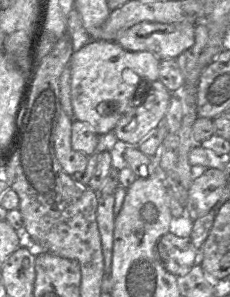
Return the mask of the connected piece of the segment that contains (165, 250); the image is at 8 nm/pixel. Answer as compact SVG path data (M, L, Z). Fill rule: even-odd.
M168 232L156 244L163 267L175 276L186 275L194 266L197 250L190 237L178 237Z

